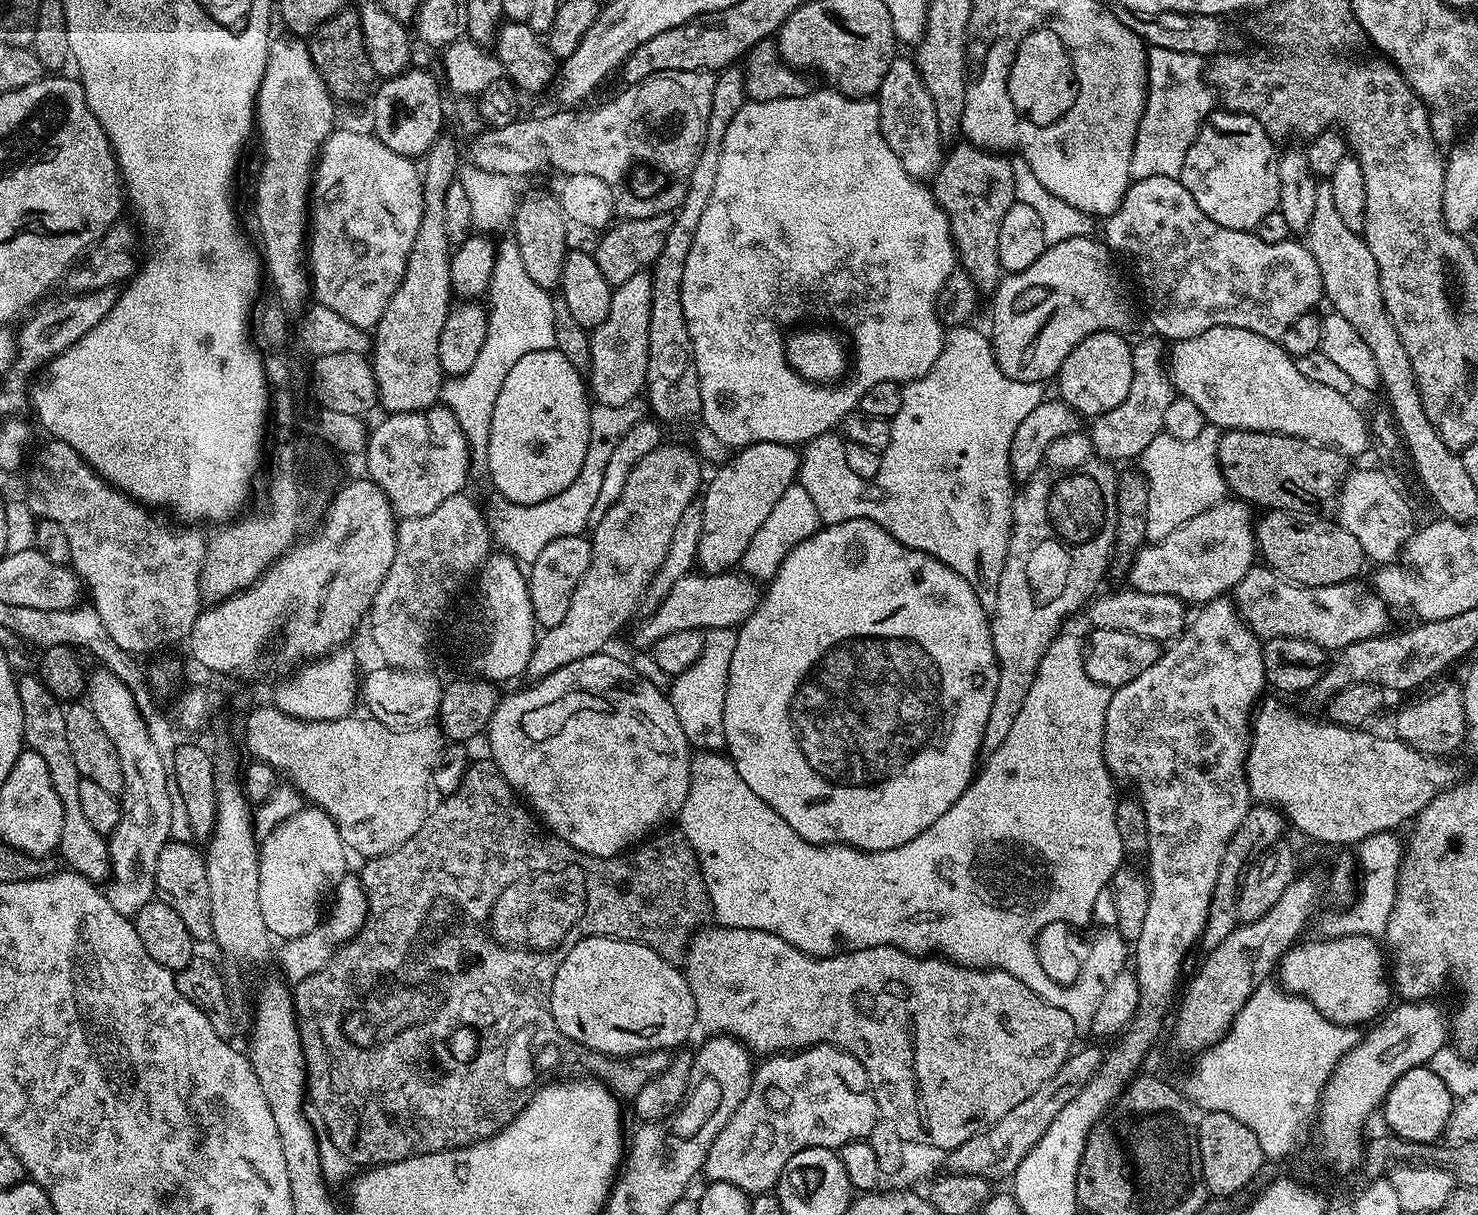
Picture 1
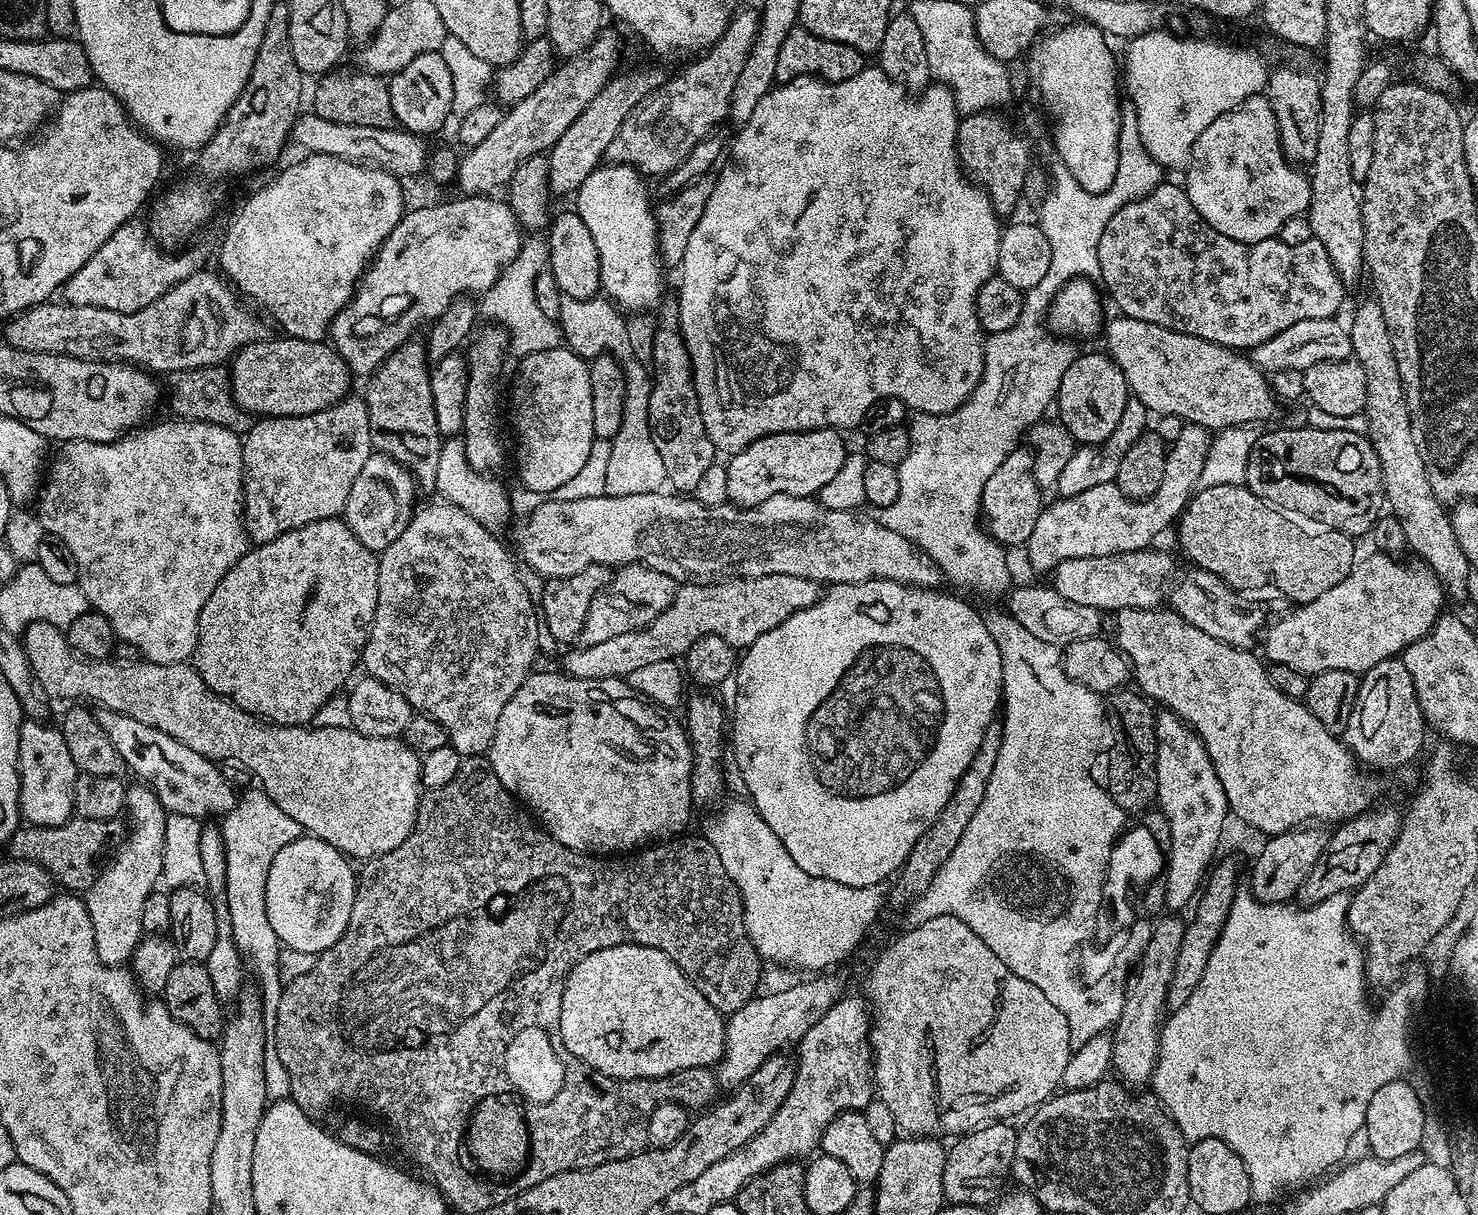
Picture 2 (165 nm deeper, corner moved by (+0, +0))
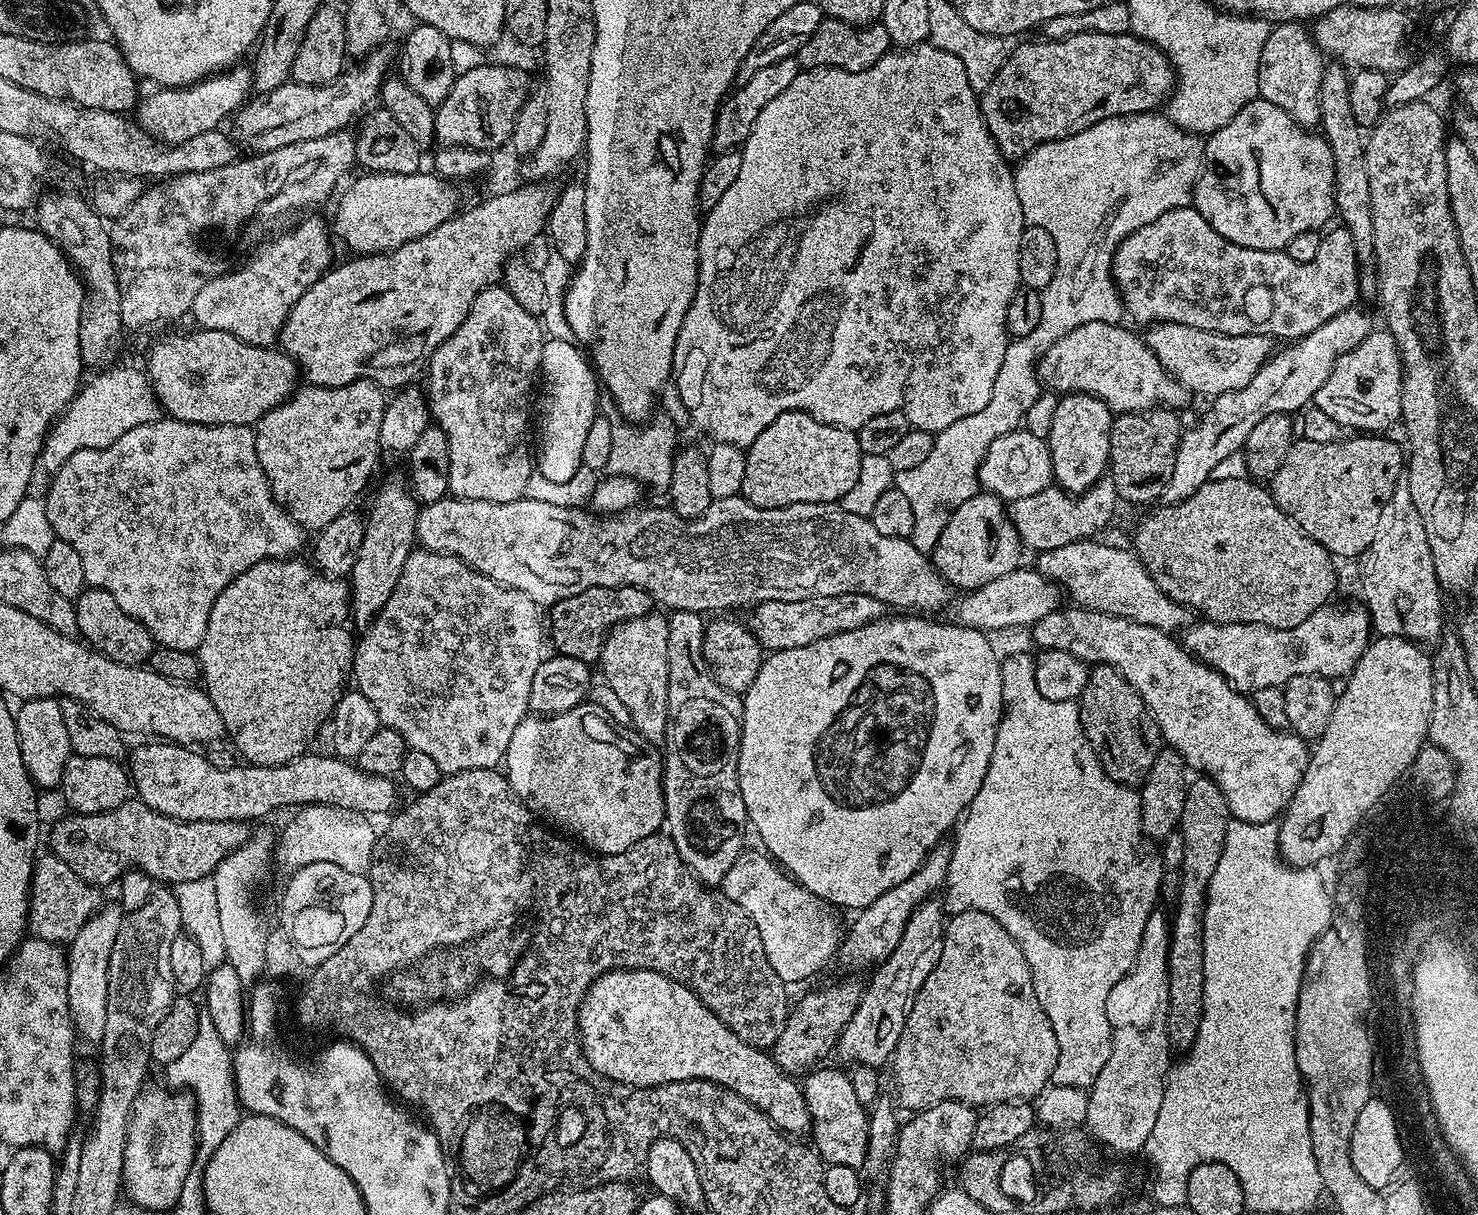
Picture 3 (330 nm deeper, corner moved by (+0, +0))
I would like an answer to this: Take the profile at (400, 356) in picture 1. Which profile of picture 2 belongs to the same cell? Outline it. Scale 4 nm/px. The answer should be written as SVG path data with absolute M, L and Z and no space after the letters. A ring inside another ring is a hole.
M409 342L394 350L372 373L367 381L368 393L363 393L362 399L368 407L370 418L370 438L372 447L377 453L396 460L412 475L416 487L421 493L432 492L438 478L438 454L442 437L438 430L438 418L434 418L434 394L430 394L430 361L426 355L423 343Z

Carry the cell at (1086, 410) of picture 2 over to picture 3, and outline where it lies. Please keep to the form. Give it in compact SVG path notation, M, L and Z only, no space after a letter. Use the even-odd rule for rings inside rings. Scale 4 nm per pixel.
M1070 392L1059 397L1056 409L1052 412L1052 425L1046 431L1048 449L1052 459L1052 479L1065 492L1079 494L1087 491L1105 475L1109 467L1108 455L1110 454L1110 430L1114 413L1096 396L1091 396L1085 392Z

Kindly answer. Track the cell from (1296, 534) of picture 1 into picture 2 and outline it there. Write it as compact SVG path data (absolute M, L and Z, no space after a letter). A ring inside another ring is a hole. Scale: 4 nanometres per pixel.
M1244 484L1200 488L1180 513L1175 532L1185 558L1192 563L1189 565L1214 574L1233 590L1264 588L1267 584L1273 584L1282 595L1289 596L1296 606L1314 602L1314 598L1326 594L1330 586L1338 586L1338 582L1350 574L1352 565L1358 559L1356 548L1352 545L1355 544L1353 537L1326 526L1326 522L1306 518L1306 514L1287 513L1273 508Z

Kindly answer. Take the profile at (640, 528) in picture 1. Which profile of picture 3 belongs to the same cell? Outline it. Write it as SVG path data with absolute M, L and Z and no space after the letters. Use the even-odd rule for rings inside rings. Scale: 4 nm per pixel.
M653 610L647 612L644 616L639 616L633 620L624 620L621 624L617 624L616 627L608 633L607 638L604 639L604 649L598 661L598 668L604 671L604 676L602 676L603 683L608 684L609 688L614 690L614 694L617 695L617 702L626 713L627 719L632 719L632 724L636 727L637 732L635 735L637 737L645 736L648 740L663 741L668 730L668 667L666 666L666 641L670 638L670 630L668 629L668 616L664 614L659 616L658 612L659 611Z

